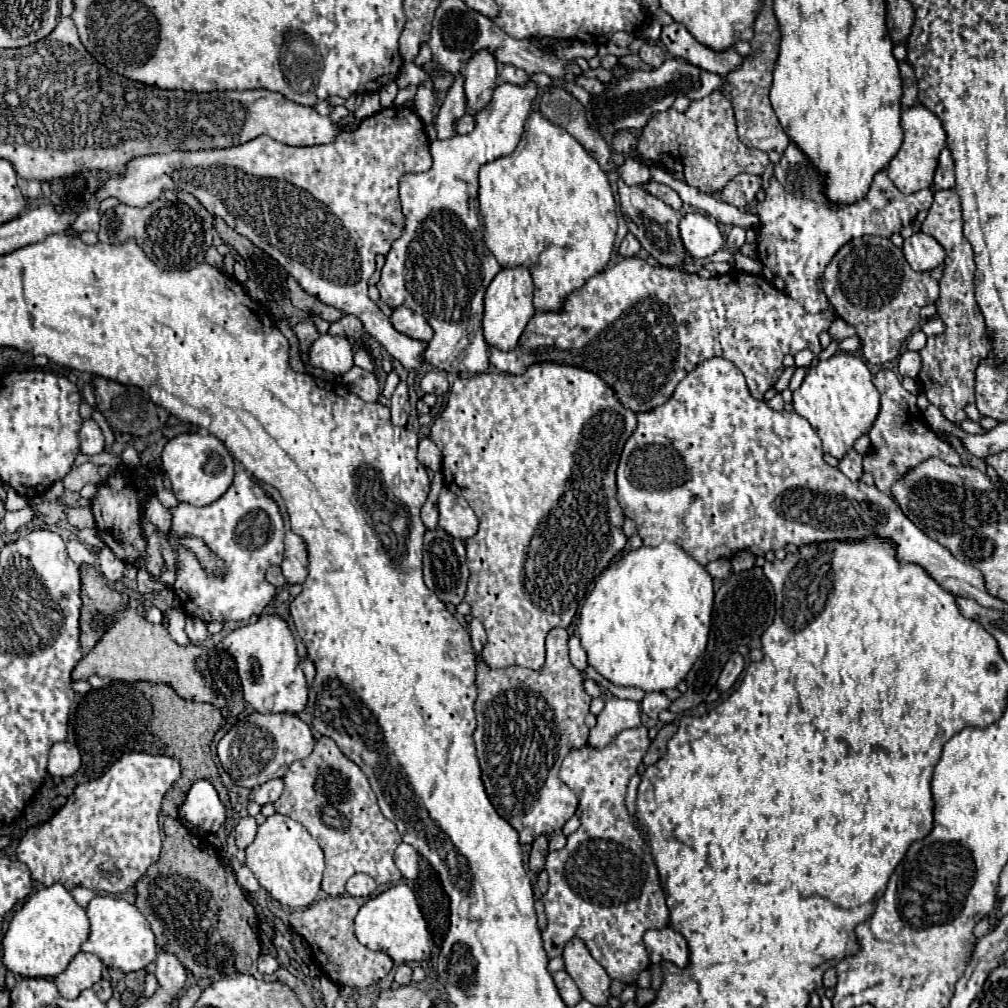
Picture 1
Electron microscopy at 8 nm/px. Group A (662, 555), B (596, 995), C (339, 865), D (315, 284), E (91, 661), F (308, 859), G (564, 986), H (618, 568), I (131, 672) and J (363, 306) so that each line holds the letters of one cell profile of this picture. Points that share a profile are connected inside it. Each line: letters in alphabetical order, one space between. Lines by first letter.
A H
B
C
D J
E I
F
G

